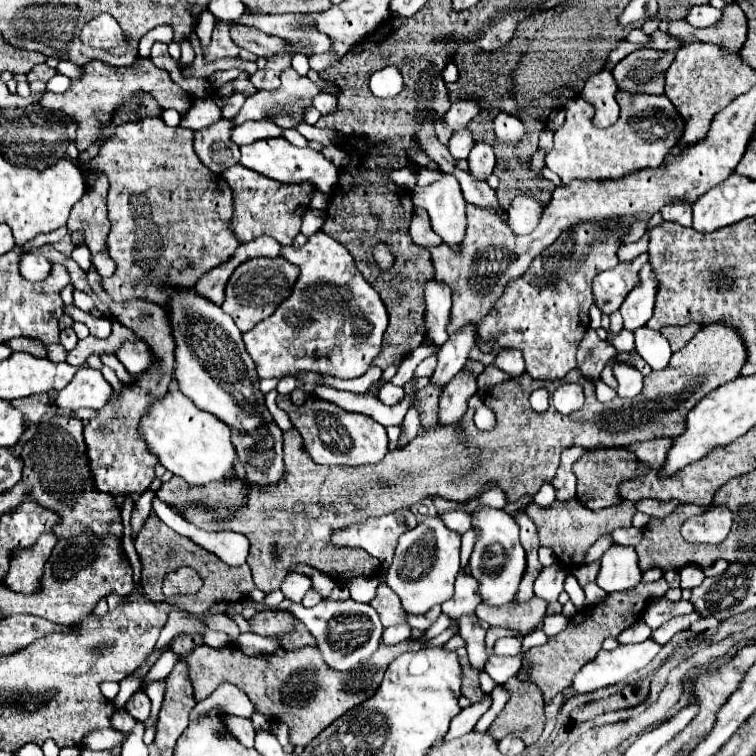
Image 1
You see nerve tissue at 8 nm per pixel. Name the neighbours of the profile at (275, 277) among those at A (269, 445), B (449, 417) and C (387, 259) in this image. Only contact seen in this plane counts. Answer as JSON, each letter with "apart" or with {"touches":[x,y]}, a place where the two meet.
{"A":"apart","B":"apart","C":"apart"}

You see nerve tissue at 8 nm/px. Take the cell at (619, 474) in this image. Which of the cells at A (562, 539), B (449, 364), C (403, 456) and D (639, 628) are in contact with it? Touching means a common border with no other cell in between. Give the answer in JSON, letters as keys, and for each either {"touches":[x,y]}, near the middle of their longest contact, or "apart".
{"A":{"touches":[597,509]},"B":"apart","C":{"touches":[607,447]},"D":"apart"}

